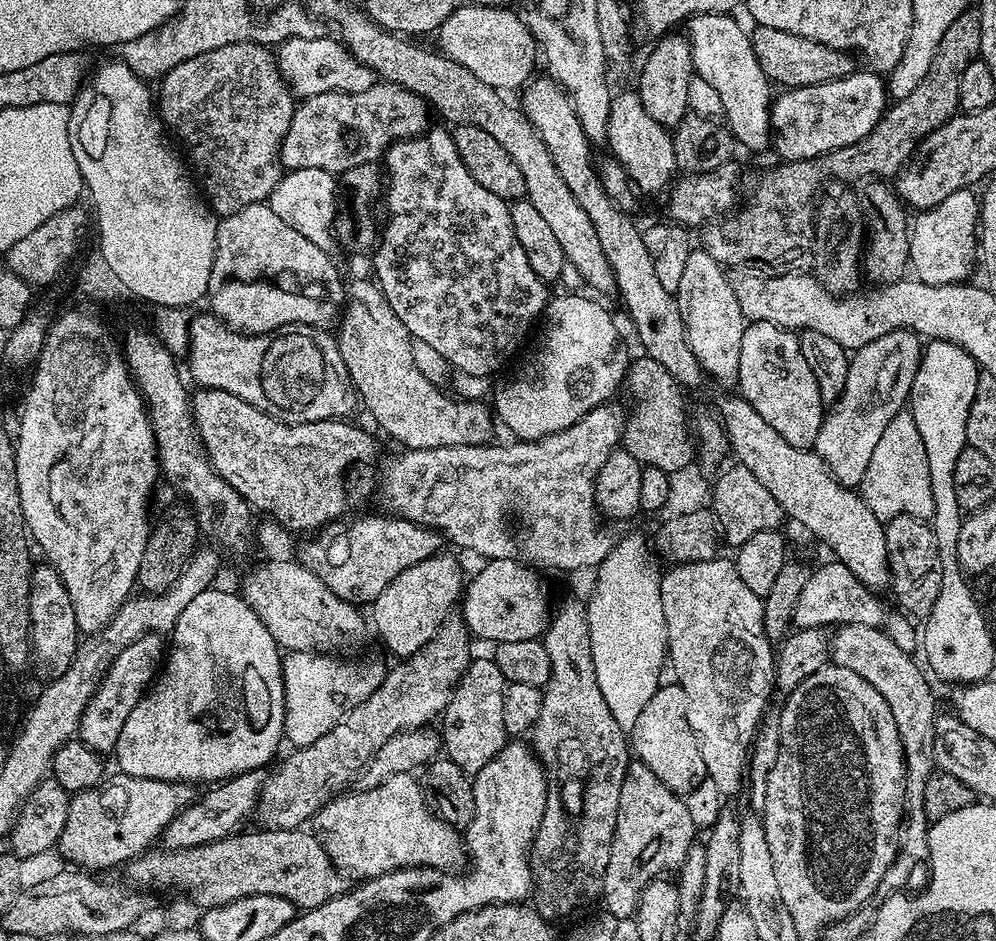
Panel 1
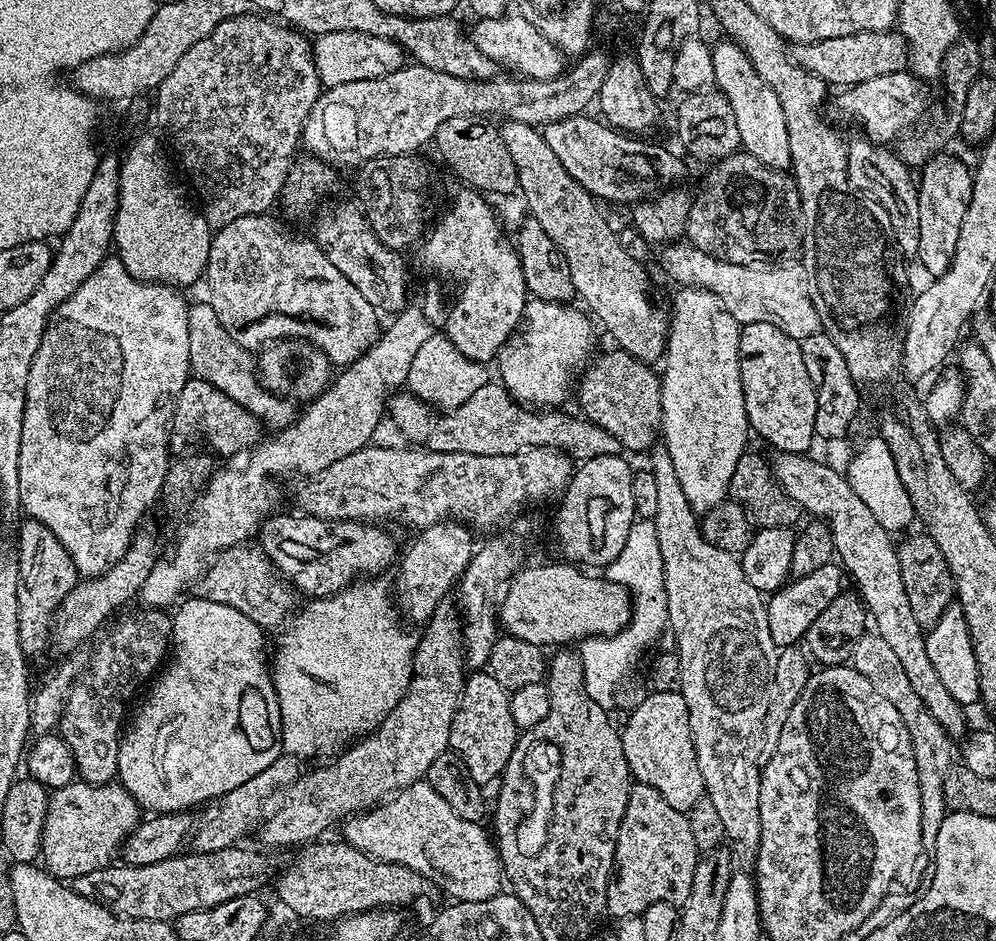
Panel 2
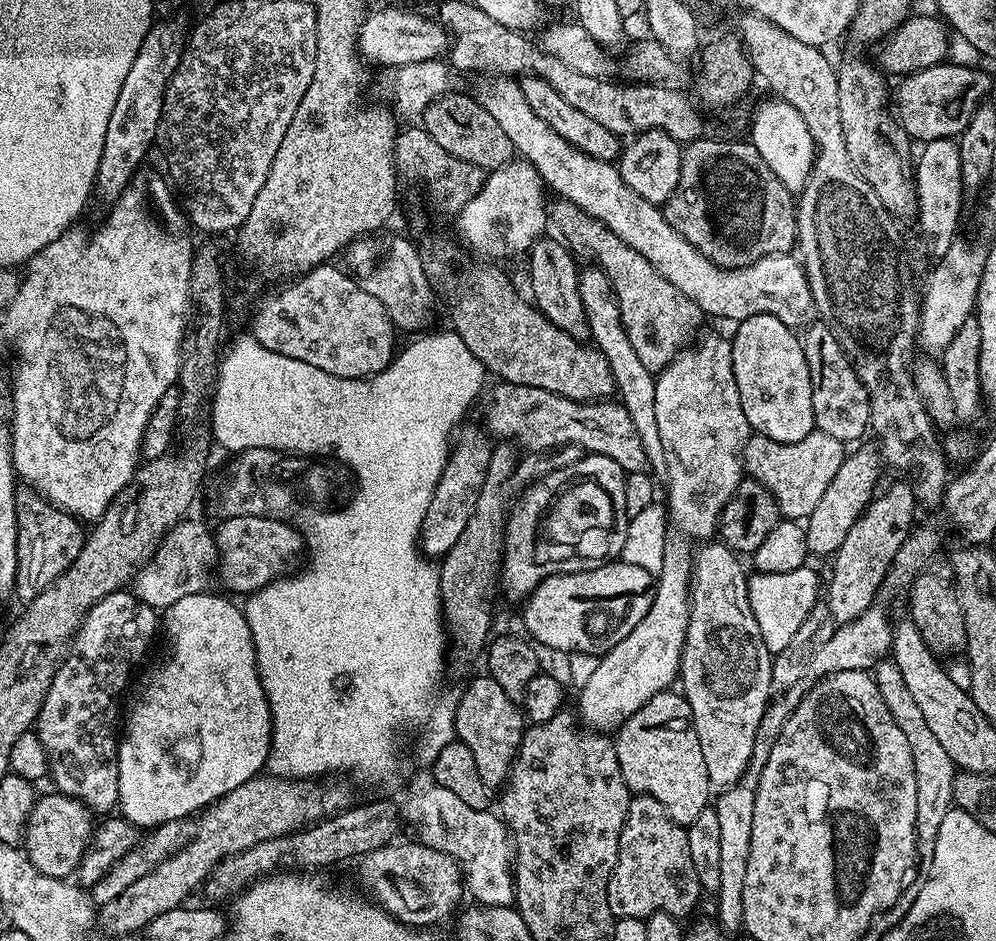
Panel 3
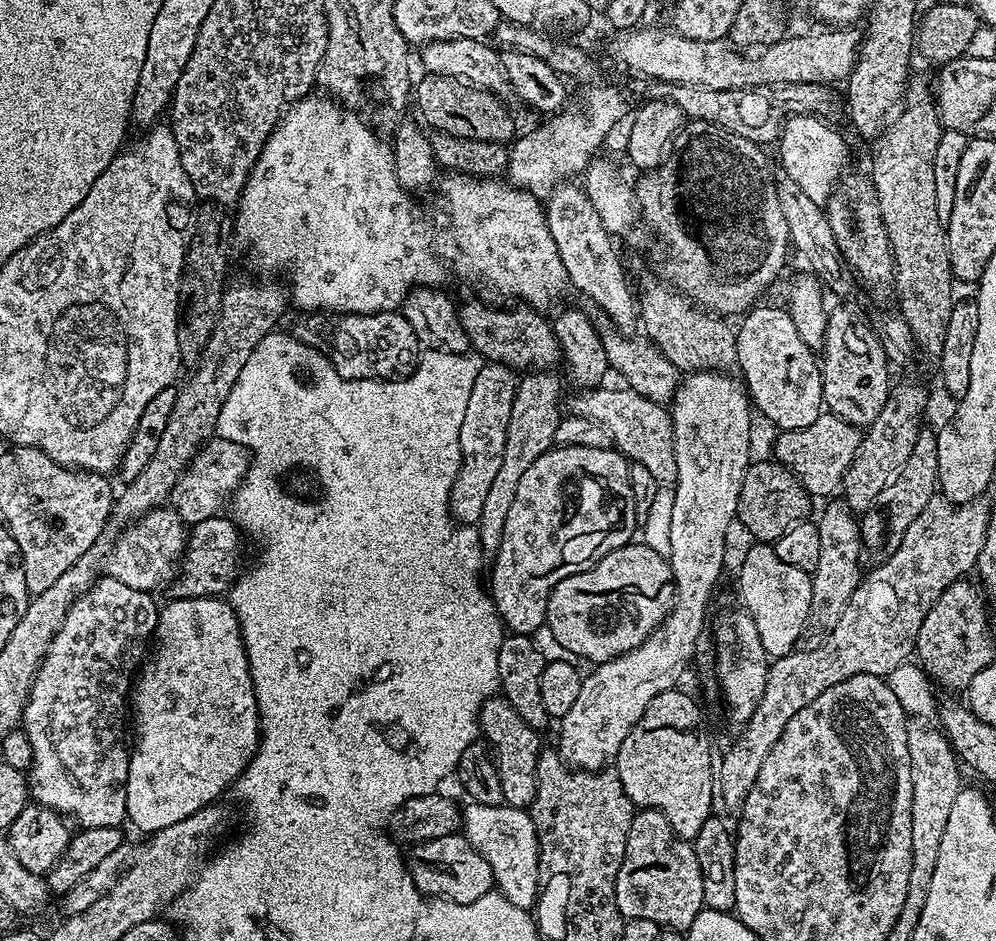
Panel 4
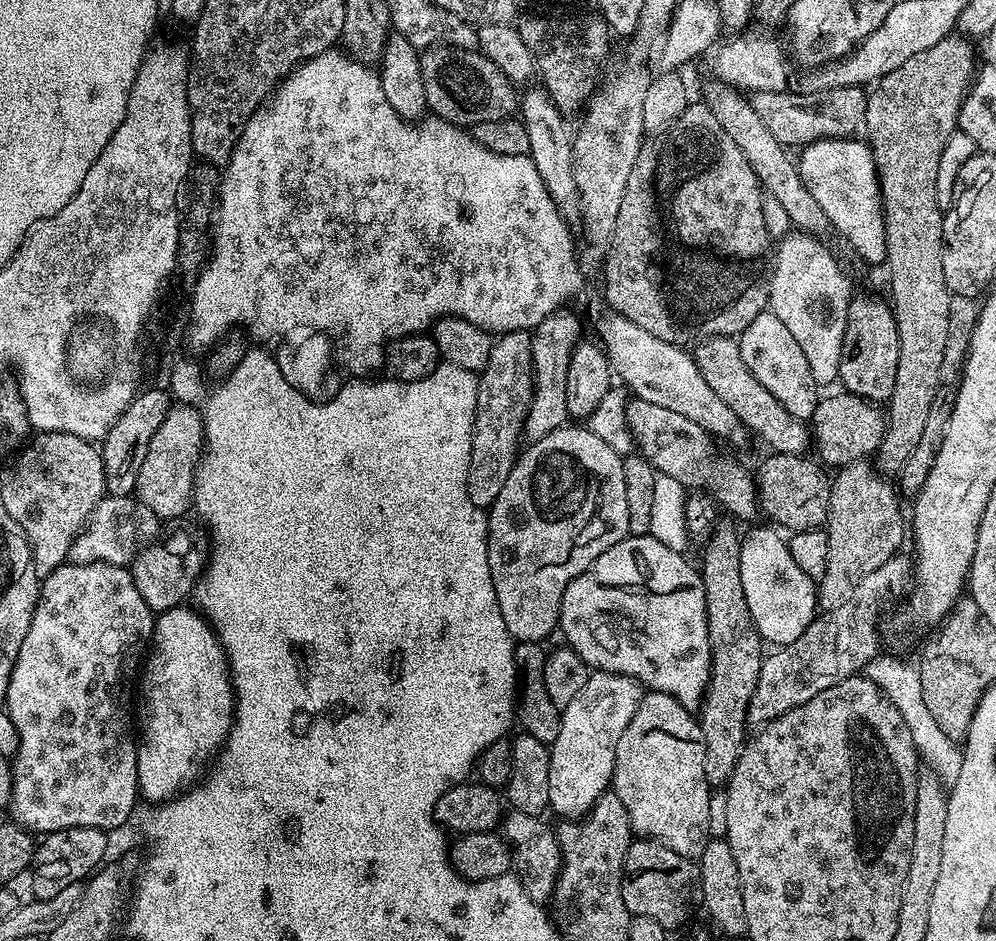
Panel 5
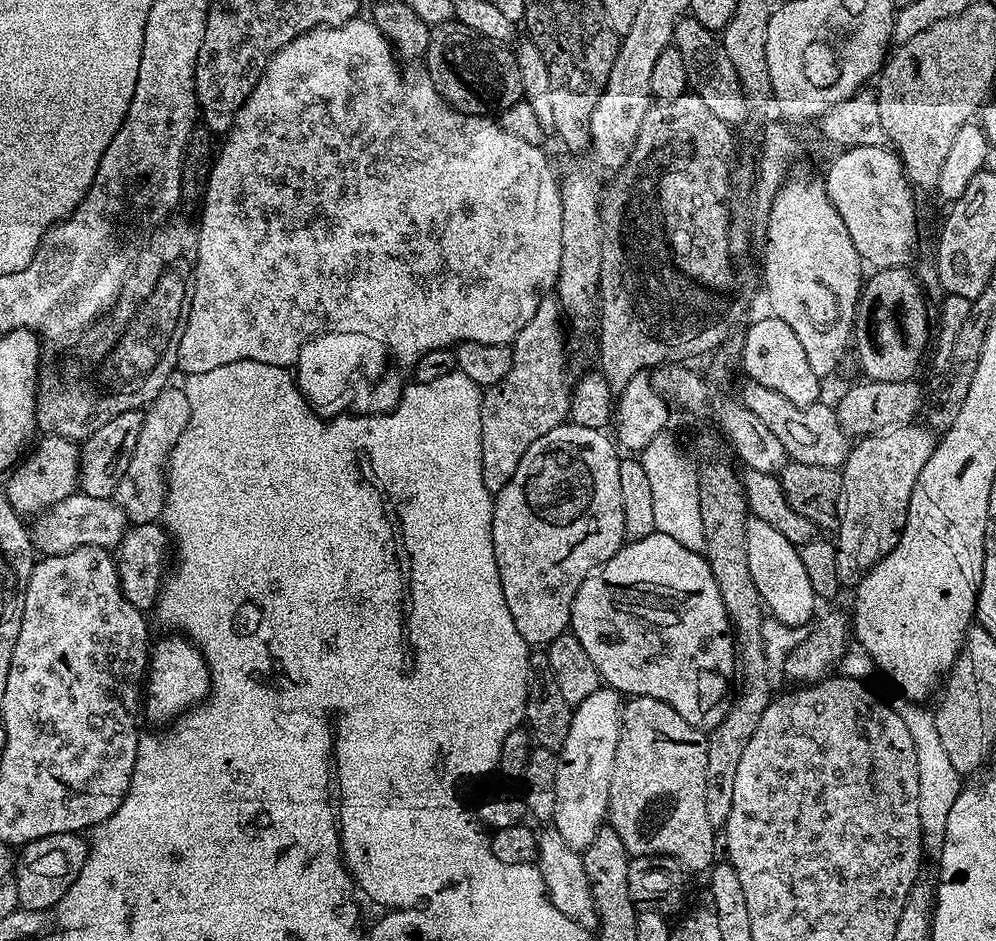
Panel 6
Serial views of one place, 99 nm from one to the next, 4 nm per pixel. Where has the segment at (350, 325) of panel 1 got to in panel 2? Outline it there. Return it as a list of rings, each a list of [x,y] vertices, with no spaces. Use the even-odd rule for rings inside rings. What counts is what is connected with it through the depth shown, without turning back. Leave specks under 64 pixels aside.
[[[499,382],[484,384],[462,406],[447,414],[433,410],[424,401],[404,390],[390,400],[390,418],[405,436],[405,441],[432,452],[461,452],[478,455],[514,455],[530,448],[560,449],[573,461],[583,462],[599,456],[614,456],[621,444],[602,426],[581,418],[567,416],[564,410],[537,410],[515,400]]]

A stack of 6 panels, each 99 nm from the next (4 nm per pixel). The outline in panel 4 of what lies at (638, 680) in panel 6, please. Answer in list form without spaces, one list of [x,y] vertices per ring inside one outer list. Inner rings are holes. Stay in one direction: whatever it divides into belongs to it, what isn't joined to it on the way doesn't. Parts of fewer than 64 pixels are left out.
[[[629,542],[623,544],[618,550],[614,550],[610,554],[606,554],[592,568],[588,568],[585,572],[574,574],[570,578],[562,578],[562,582],[558,582],[558,586],[552,588],[552,593],[548,599],[548,618],[546,621],[547,631],[552,631],[552,636],[565,648],[567,655],[572,658],[581,656],[584,660],[592,660],[593,665],[605,664],[608,660],[618,658],[622,654],[626,654],[630,650],[634,650],[651,632],[655,632],[659,628],[665,618],[668,617],[668,609],[672,602],[674,588],[672,585],[672,568],[665,557],[660,556],[654,550],[650,550],[643,542]]]

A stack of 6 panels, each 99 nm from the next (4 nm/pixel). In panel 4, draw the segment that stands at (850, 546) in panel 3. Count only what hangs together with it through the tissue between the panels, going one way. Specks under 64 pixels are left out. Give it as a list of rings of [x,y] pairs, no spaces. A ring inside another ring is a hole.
[[[927,426],[921,427],[917,434],[917,441],[914,442],[914,448],[907,461],[903,464],[902,472],[890,486],[887,486],[872,502],[871,508],[868,508],[859,517],[860,525],[860,543],[863,551],[872,559],[873,565],[878,565],[894,554],[906,534],[910,530],[910,522],[926,510],[926,502],[930,502],[933,496],[938,492],[938,442],[936,441],[936,432],[928,429]]]

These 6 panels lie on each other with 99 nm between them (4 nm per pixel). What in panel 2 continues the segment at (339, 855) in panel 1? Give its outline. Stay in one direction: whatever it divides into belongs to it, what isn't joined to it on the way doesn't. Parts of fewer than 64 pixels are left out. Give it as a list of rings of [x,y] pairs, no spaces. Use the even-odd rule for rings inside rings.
[[[426,782],[411,784],[383,804],[343,821],[343,839],[367,856],[388,864],[401,864],[422,874],[452,896],[453,901],[482,902],[497,895],[502,888],[500,854],[493,837],[483,823],[467,820],[457,814]],[[501,884],[501,888],[500,888]]]

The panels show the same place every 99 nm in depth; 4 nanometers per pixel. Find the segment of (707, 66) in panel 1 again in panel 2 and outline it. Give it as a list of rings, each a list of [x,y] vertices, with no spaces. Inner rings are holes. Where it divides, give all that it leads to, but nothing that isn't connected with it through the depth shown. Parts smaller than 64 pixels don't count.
[[[733,42],[724,43],[726,44],[715,45],[712,48],[715,87],[723,93],[734,110],[734,122],[738,122],[740,148],[766,166],[787,169],[790,164],[790,150],[782,102],[778,102],[778,94],[774,94],[774,90],[770,90],[770,86],[762,82],[758,70],[754,70],[750,58],[739,45]]]

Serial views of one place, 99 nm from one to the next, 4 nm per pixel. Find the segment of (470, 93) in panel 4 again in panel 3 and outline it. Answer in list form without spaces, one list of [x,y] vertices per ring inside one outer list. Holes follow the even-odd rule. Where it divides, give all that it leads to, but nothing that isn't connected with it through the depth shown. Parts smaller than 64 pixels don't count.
[[[453,90],[446,96],[436,97],[436,101],[422,114],[422,126],[438,142],[438,146],[450,150],[456,158],[462,158],[474,166],[485,170],[502,167],[513,159],[514,149],[510,138],[506,138],[502,126],[480,105],[479,99],[463,96]]]

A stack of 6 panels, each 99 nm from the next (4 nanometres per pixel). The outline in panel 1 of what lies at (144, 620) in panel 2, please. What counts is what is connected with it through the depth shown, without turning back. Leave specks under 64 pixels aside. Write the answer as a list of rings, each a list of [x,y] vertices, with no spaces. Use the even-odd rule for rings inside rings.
[[[148,632],[142,638],[130,642],[130,646],[126,646],[126,650],[122,650],[122,654],[114,658],[108,673],[102,678],[98,690],[90,698],[80,719],[78,738],[82,743],[101,754],[115,753],[118,734],[122,734],[122,726],[126,726],[126,718],[130,718],[130,710],[134,710],[140,697],[153,683],[165,656],[165,637],[159,632]]]

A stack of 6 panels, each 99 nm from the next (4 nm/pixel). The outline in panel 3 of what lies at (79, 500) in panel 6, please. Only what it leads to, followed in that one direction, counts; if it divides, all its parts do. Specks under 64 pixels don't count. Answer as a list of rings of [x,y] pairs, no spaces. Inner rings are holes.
[[[192,519],[179,520],[169,528],[151,560],[134,577],[134,594],[152,608],[163,610],[174,606],[178,598],[186,598],[186,594],[209,591],[211,584],[208,583],[218,564],[216,537],[211,527]]]

